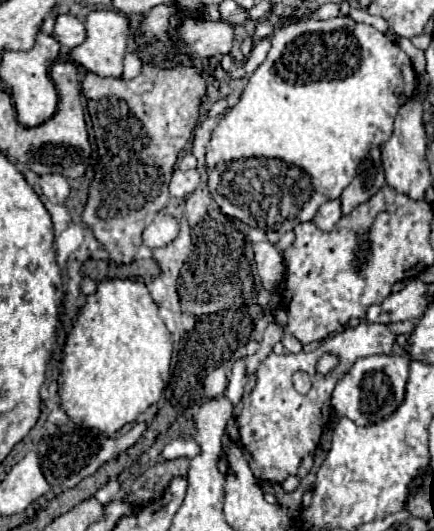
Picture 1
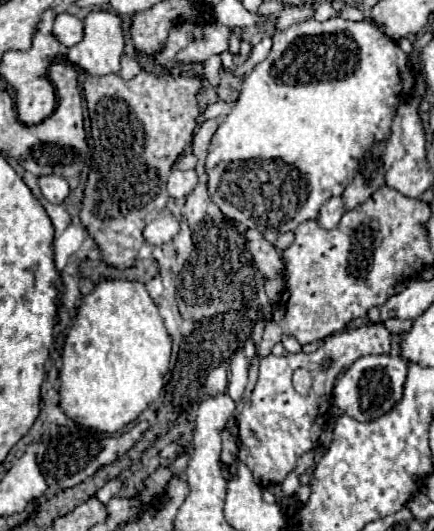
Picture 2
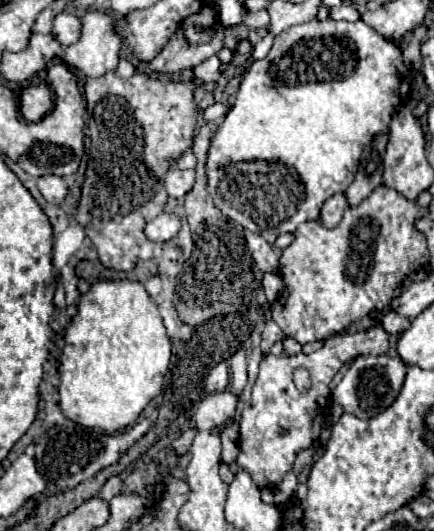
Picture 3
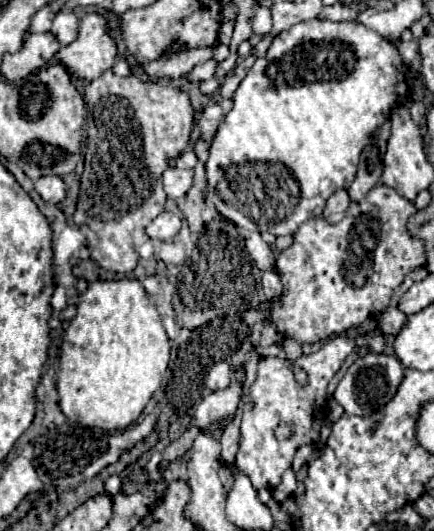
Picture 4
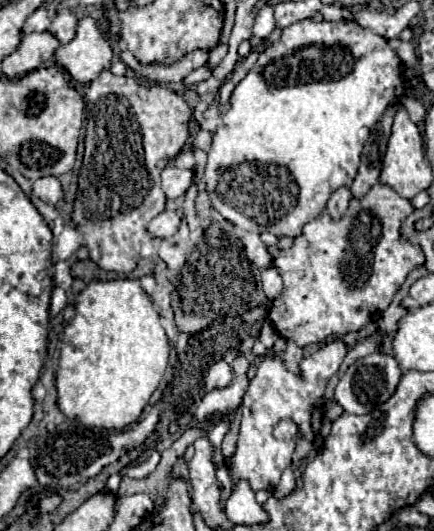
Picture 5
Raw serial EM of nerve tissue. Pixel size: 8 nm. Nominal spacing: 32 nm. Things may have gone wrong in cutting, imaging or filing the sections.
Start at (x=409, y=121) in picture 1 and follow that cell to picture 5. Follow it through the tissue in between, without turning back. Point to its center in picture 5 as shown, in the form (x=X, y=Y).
(x=405, y=168)

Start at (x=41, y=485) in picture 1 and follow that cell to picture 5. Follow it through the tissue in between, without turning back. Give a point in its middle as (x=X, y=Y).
(x=2, y=497)

